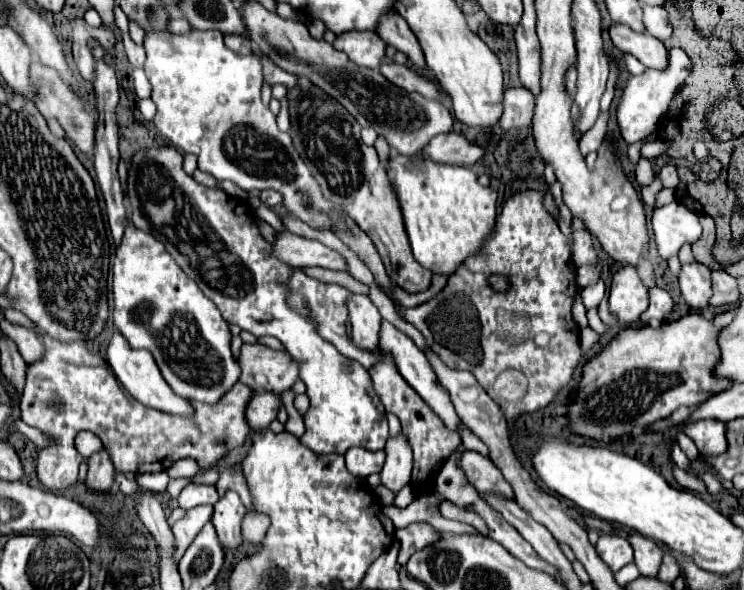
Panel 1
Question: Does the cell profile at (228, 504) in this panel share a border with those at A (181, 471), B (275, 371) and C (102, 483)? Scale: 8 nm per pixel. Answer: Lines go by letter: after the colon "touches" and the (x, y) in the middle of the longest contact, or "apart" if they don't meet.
A: apart
B: apart
C: apart

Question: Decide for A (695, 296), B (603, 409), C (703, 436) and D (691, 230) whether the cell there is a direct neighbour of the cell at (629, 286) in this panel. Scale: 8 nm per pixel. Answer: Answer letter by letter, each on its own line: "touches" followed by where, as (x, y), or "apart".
A: apart
B: touches (626, 326)
C: apart
D: apart

